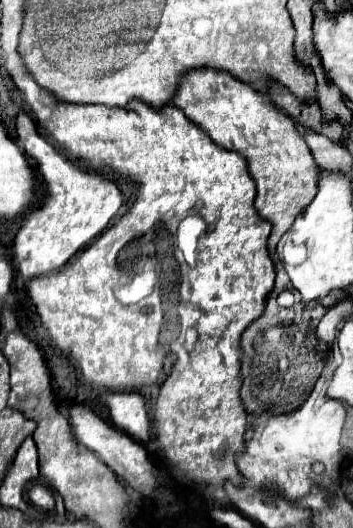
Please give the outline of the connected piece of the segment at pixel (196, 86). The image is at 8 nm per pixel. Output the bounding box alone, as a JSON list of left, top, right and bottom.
[171,68,321,252]

